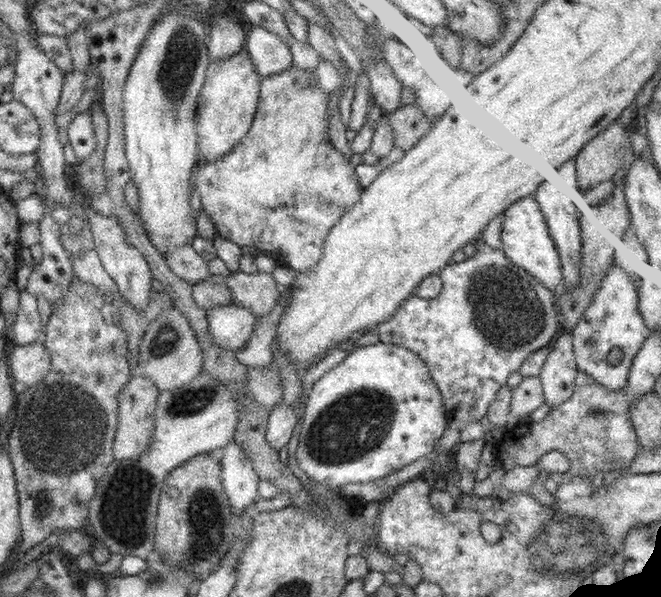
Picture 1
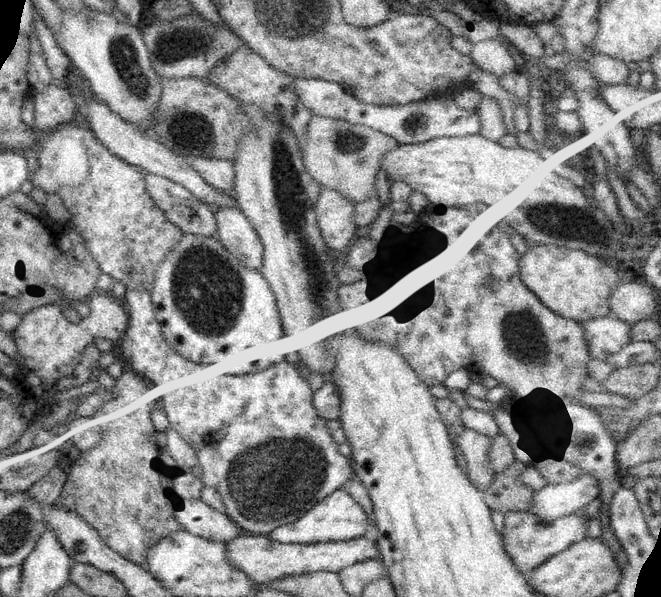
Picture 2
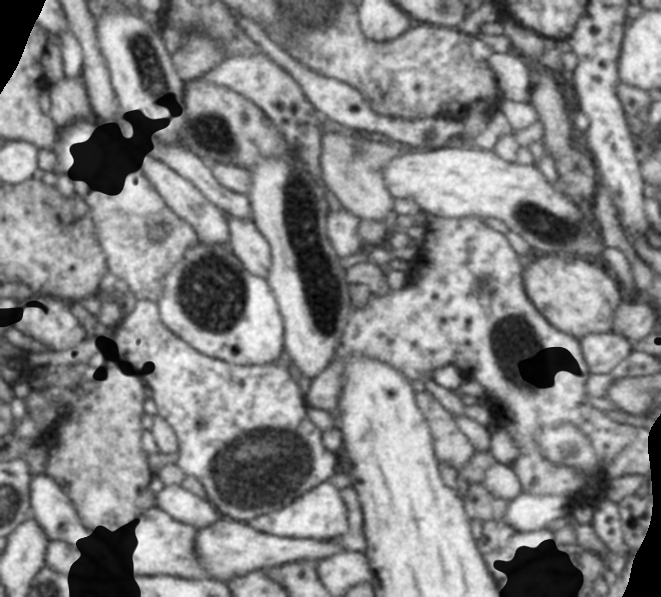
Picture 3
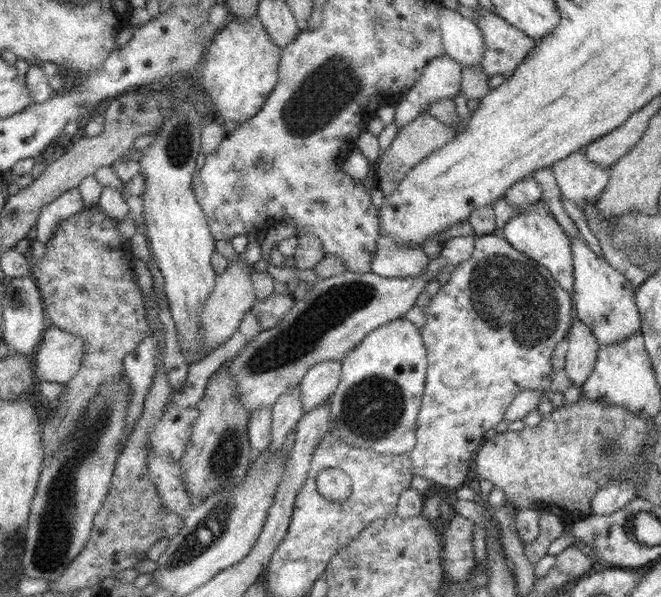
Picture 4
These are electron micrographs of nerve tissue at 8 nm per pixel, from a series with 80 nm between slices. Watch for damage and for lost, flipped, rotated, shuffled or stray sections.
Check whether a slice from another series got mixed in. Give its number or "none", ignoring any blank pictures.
none

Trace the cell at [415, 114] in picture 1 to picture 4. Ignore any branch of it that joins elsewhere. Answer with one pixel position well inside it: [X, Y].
[417, 141]

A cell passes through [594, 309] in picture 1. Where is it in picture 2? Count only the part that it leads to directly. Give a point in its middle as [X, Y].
[188, 566]

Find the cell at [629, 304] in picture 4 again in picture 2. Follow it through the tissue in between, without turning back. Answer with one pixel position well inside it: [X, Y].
[263, 560]

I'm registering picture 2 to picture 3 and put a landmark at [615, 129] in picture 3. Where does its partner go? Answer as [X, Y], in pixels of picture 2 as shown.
[602, 109]

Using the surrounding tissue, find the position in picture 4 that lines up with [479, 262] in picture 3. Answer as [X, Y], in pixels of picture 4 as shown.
[241, 174]

